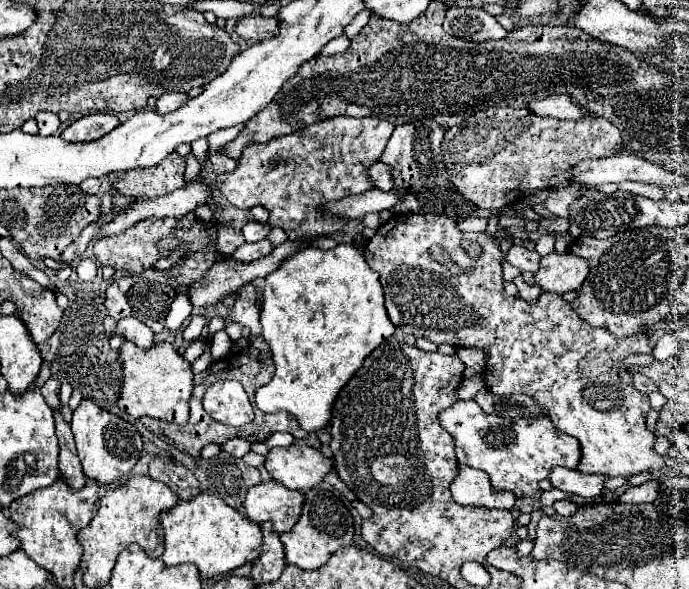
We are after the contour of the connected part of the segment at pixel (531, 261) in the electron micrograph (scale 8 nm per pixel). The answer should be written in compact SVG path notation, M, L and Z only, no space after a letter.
M512 246L508 254L506 254L506 258L508 258L508 262L512 264L512 266L516 266L518 270L522 270L522 272L536 272L538 270L538 264L540 264L540 254L535 250L528 250L522 246Z

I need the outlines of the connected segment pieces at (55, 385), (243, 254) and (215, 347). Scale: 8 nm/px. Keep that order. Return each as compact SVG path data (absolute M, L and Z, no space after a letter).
M48 378L46 384L42 386L42 396L46 398L48 406L52 410L58 410L60 408L60 400L58 400L58 394L60 394L60 382L56 378Z
M268 238L260 240L260 242L254 242L254 244L244 242L234 254L230 254L230 258L238 260L238 262L250 262L250 260L258 260L258 258L270 254L272 250L274 250L274 246L272 246L272 242Z
M220 330L220 332L216 332L214 336L212 336L212 358L214 360L220 360L220 358L224 358L224 356L228 356L230 352L232 352L232 340L230 340L230 336L224 332L224 330Z

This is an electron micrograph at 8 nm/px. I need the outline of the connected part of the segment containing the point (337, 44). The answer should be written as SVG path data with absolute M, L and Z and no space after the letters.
M343 36L335 38L322 48L320 55L330 56L336 53L344 52L344 50L346 50L346 48L350 45L350 42L350 39Z

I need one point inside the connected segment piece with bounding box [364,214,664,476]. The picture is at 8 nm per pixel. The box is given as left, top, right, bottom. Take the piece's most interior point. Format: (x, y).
(543, 348)

